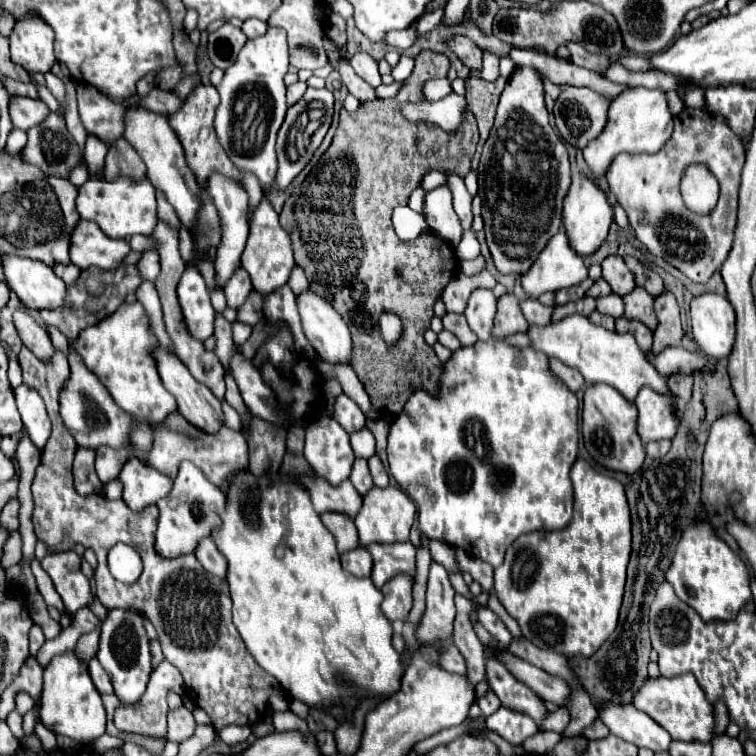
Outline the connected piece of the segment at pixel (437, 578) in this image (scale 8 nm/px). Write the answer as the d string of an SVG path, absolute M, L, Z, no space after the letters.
M432 562L426 588L426 610L416 626L416 644L428 646L446 640L454 634L454 588L448 582L444 566Z

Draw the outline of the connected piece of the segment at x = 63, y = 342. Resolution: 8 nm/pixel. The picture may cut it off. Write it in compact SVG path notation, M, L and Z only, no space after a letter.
M47 326L47 332L51 338L53 345L62 350L66 355L68 354L69 341L68 339L55 327Z

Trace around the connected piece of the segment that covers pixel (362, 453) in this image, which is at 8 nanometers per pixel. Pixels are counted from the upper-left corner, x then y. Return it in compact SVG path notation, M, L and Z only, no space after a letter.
M362 428L354 434L350 434L350 442L352 442L354 454L360 458L370 458L376 454L376 440L368 428Z

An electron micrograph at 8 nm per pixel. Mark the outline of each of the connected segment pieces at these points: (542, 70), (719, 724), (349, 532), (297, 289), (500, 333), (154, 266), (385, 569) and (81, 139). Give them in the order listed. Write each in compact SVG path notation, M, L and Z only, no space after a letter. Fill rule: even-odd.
M512 48L510 58L514 60L516 66L530 66L540 76L548 78L554 84L588 86L588 88L598 90L600 94L604 94L608 98L616 98L622 90L626 90L626 86L614 84L614 82L598 76L596 72L590 72L586 68L580 68L580 66L576 66L572 62L566 62L562 58L556 58L556 56L546 56L546 54L536 52L536 50Z
M718 702L718 706L714 706L714 710L716 710L716 734L720 736L726 732L726 726L730 722L730 718L728 718L730 714L728 714L726 706L722 706L722 702Z
M326 512L326 514L320 514L320 520L328 528L328 532L334 536L338 552L354 550L358 546L358 532L356 532L354 520L350 516Z
M296 266L296 268L292 270L288 286L292 288L292 292L294 292L296 296L298 296L298 294L302 294L302 292L306 292L306 290L310 288L310 284L308 284L308 280L306 280L306 274L304 274L304 270L302 270L300 266Z
M506 294L498 300L498 312L494 318L492 336L494 338L506 338L516 332L528 332L528 322L520 312L520 302L516 296ZM504 298L510 298L510 302L504 302Z
M146 250L140 256L136 268L138 268L138 274L140 274L142 280L154 282L156 276L158 276L158 272L160 272L160 258L158 258L158 254L154 250Z
M394 542L394 544L370 544L366 548L372 554L372 582L382 588L388 578L396 578L398 574L406 574L414 580L416 574L416 548L410 542Z
M72 81L66 82L66 102L65 111L66 126L80 149L84 149L88 137L88 132L84 128L78 113L78 104L76 97L76 85Z

